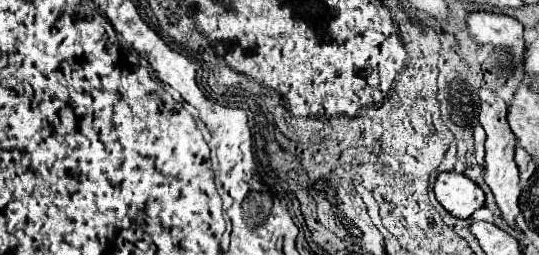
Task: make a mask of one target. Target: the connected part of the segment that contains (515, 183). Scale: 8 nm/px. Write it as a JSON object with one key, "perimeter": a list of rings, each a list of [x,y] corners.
{"perimeter":[[[480,89],[480,101],[482,101],[482,111],[480,111],[480,125],[486,131],[486,163],[484,163],[484,171],[486,171],[486,185],[492,189],[494,199],[498,203],[498,207],[502,209],[502,217],[516,227],[516,215],[520,213],[518,209],[518,197],[520,197],[520,177],[518,177],[518,165],[514,161],[514,147],[516,147],[516,135],[512,135],[512,129],[508,127],[506,121],[506,113],[508,113],[508,105],[496,97],[492,91],[488,89]]]}

